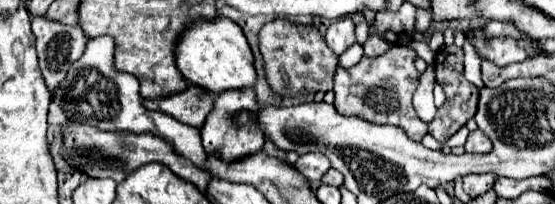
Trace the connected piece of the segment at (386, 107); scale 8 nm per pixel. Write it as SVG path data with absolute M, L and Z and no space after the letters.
M393 46L383 56L367 58L363 56L359 64L343 70L337 68L335 72L335 108L347 116L359 116L363 120L375 124L393 124L407 132L407 136L419 142L427 134L427 122L423 122L411 98L419 86L419 72L413 66L415 52L405 46Z

